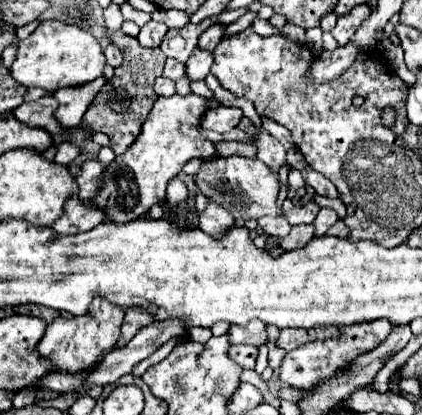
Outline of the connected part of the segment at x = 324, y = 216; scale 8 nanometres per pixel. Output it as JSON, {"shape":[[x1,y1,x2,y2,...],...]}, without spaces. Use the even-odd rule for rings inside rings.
{"shape":[[322,207,322,209,320,209,320,213,318,213,318,215,316,215,316,219,314,219,314,227,316,227,314,237,324,235,324,233,328,231,328,227,330,227,330,225,334,225,336,221,338,221,338,213,336,213,334,209]]}

